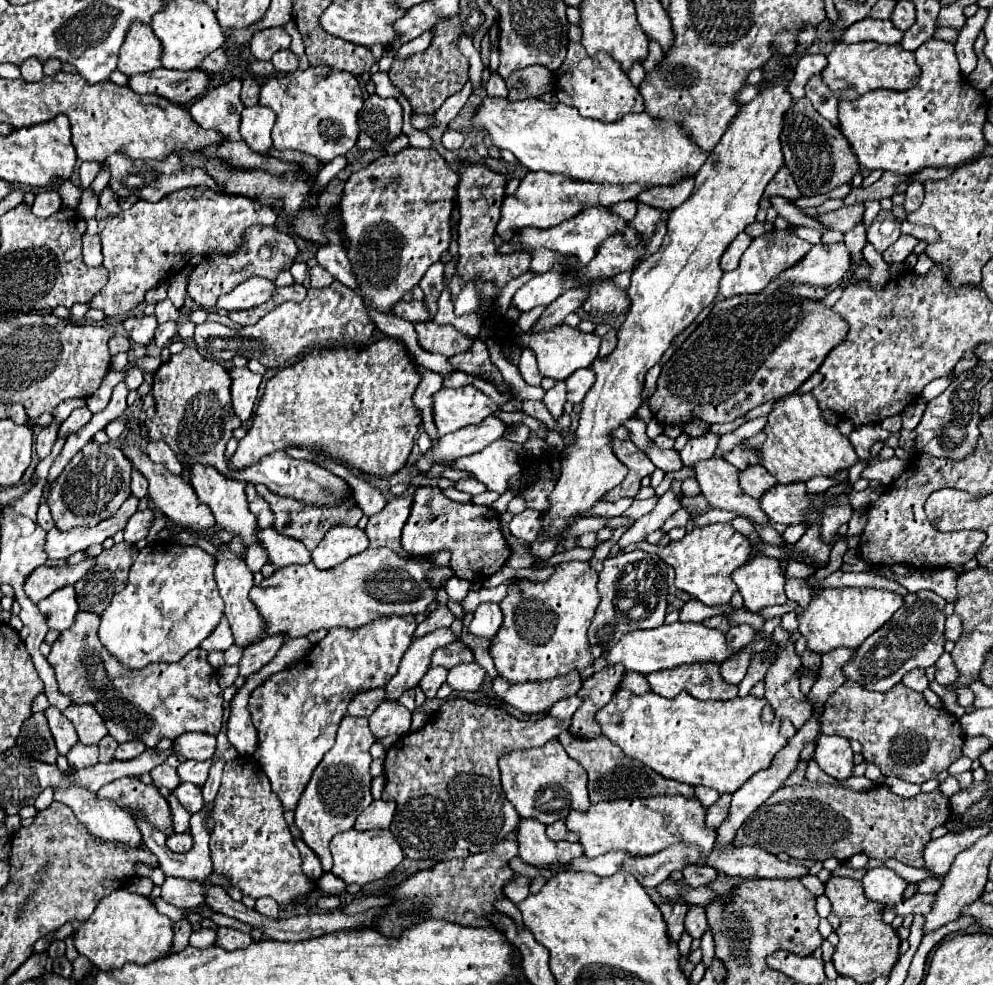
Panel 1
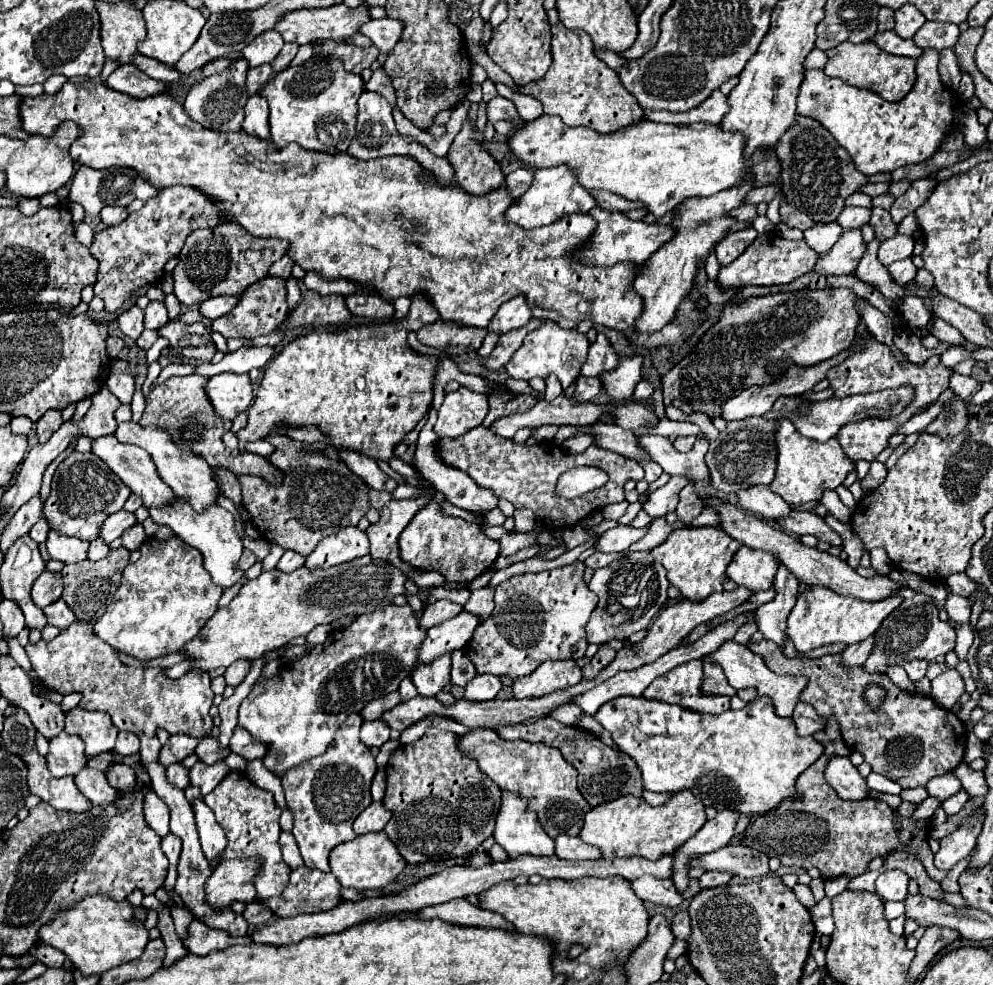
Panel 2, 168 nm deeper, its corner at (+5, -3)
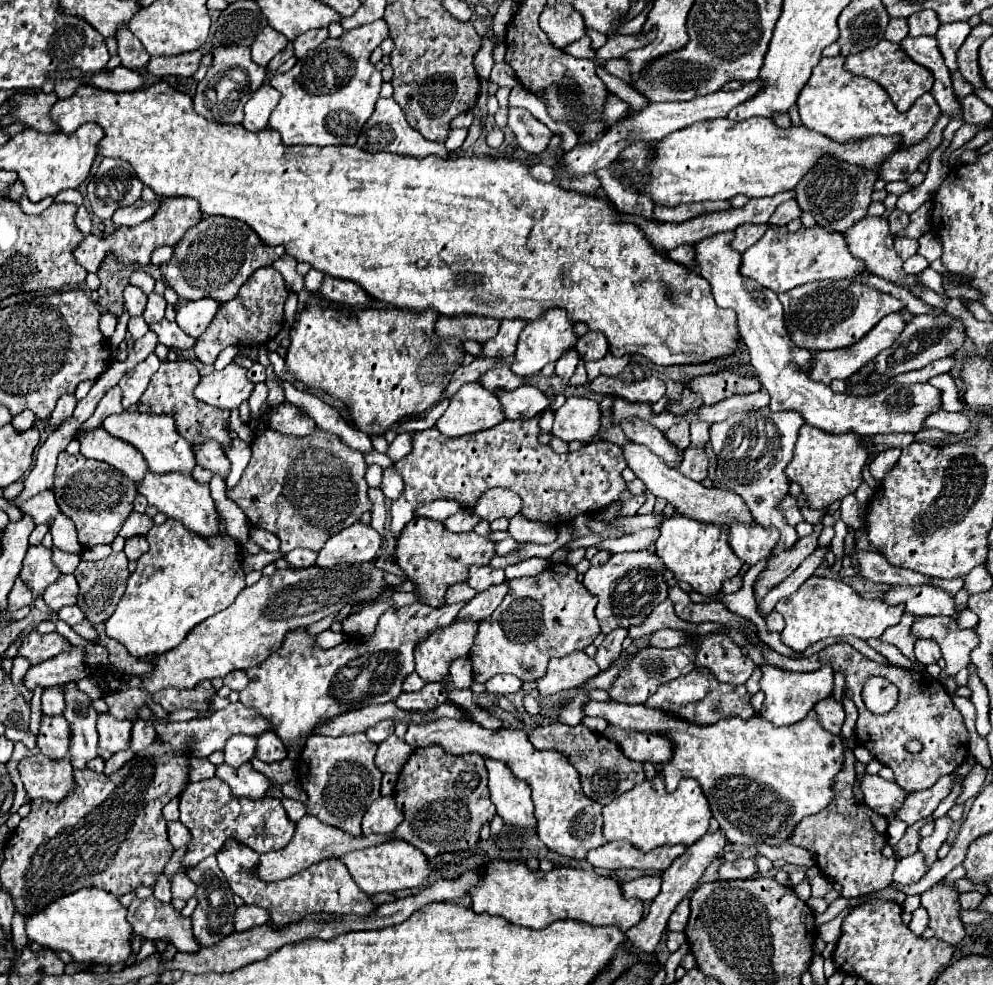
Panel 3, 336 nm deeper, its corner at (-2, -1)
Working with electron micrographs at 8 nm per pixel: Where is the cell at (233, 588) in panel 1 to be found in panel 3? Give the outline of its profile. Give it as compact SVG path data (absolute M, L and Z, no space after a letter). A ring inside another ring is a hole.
M147 473L145 479L137 485L139 493L149 501L149 505L157 507L159 513L165 513L169 519L181 521L189 531L193 531L195 535L201 537L213 537L217 535L221 529L221 521L219 521L219 511L215 507L215 501L211 497L209 485L201 485L197 483L193 477L189 475L181 475L181 473L167 473L167 475L155 475L155 473Z

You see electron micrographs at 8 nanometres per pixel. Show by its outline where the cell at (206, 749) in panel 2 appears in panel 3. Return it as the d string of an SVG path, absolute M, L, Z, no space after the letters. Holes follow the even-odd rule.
M235 735L231 739L227 739L227 745L223 749L225 753L225 763L231 767L239 767L247 761L253 759L255 753L255 737L247 737L247 735Z

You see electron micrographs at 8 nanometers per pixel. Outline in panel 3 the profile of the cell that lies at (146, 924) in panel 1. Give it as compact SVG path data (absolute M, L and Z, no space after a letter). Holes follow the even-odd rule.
M79 889L25 919L25 925L31 941L49 947L51 951L67 951L77 963L117 965L131 957L133 931L125 917L127 909L115 895L103 889Z

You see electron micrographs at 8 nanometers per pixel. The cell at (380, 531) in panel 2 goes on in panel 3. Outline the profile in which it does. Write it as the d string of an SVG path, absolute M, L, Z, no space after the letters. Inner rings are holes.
M541 413L535 419L505 419L497 427L459 439L441 435L437 427L415 433L411 453L395 463L405 481L405 491L391 505L393 539L399 537L419 507L435 499L455 499L463 507L473 507L479 495L491 487L515 491L523 501L521 513L527 519L551 525L571 523L581 513L591 515L621 497L625 491L621 471L627 467L621 447L597 441L577 453L559 455L550 445L537 441L539 421Z

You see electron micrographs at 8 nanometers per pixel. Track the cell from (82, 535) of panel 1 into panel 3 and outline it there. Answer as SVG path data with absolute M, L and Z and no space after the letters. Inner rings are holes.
M133 511L133 513L127 517L127 521L123 523L119 535L125 537L125 539L129 539L129 537L133 537L133 535L145 535L151 527L153 527L153 519L151 519L151 517L147 517L145 513L135 513L135 511Z

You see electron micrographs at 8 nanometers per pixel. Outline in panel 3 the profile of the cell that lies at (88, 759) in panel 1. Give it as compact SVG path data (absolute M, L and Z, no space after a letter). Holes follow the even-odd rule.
M43 717L37 747L51 759L63 759L71 745L71 729L65 717Z

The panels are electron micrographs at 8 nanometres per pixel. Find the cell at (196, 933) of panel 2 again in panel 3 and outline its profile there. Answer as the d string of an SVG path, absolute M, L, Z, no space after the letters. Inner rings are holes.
M155 897L137 899L129 905L127 921L133 931L151 941L171 941L181 953L201 951L199 943L193 939L193 927L189 917L181 917L173 905L159 903Z

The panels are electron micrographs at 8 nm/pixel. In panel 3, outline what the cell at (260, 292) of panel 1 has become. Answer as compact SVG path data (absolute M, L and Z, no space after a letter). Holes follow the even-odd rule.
M199 299L187 301L177 309L177 323L187 331L191 337L199 337L207 325L211 323L213 315L217 315L221 303L215 299Z

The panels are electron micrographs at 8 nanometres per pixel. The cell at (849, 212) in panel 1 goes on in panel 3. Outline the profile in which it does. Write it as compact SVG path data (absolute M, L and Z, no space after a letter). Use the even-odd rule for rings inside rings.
M789 199L789 201L781 203L781 205L775 209L775 213L771 215L769 223L773 223L773 225L787 225L789 221L799 219L801 213L803 213L803 211L801 211L799 205L795 203L795 199Z

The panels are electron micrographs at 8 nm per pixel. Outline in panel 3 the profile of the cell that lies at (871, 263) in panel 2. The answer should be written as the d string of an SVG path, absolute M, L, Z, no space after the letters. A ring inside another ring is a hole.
M893 209L889 215L889 227L891 227L891 235L901 233L905 227L909 225L909 215L901 209Z

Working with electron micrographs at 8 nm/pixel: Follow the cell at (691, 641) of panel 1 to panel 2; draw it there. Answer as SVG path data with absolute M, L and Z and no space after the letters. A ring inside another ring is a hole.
M736 641L724 643L718 651L710 653L710 657L712 657L712 661L716 661L718 665L722 665L722 669L726 671L726 677L728 677L728 681L730 681L730 685L732 685L734 689L754 687L760 697L762 697L762 695L770 697L770 699L774 701L774 711L776 711L778 717L790 717L790 715L792 715L796 703L800 701L800 693L802 693L804 687L808 685L808 677L790 677L790 675L780 677L780 675L772 673L772 671L764 665L764 661L762 661L760 657L756 657L746 645L740 645L740 643L736 643Z

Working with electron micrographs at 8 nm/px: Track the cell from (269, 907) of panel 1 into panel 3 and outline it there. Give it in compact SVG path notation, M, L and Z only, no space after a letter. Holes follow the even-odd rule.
M243 905L235 913L235 931L247 931L251 927L263 925L269 921L269 913L255 907L255 905Z

